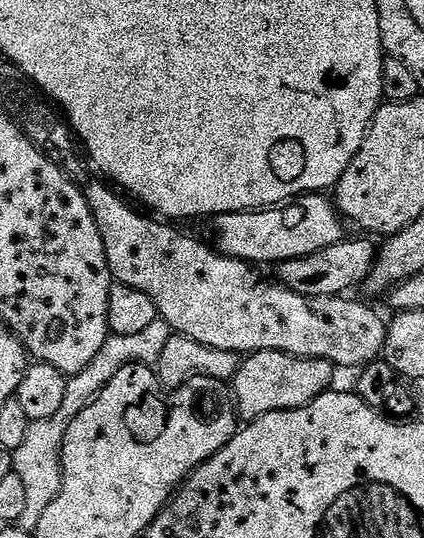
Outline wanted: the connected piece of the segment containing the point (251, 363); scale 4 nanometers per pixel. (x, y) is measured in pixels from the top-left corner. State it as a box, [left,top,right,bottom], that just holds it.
[231,350,335,420]

